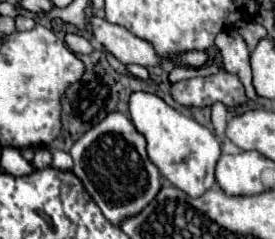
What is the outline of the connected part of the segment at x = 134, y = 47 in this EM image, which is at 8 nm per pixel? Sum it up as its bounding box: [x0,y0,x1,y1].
[88,16,162,66]

